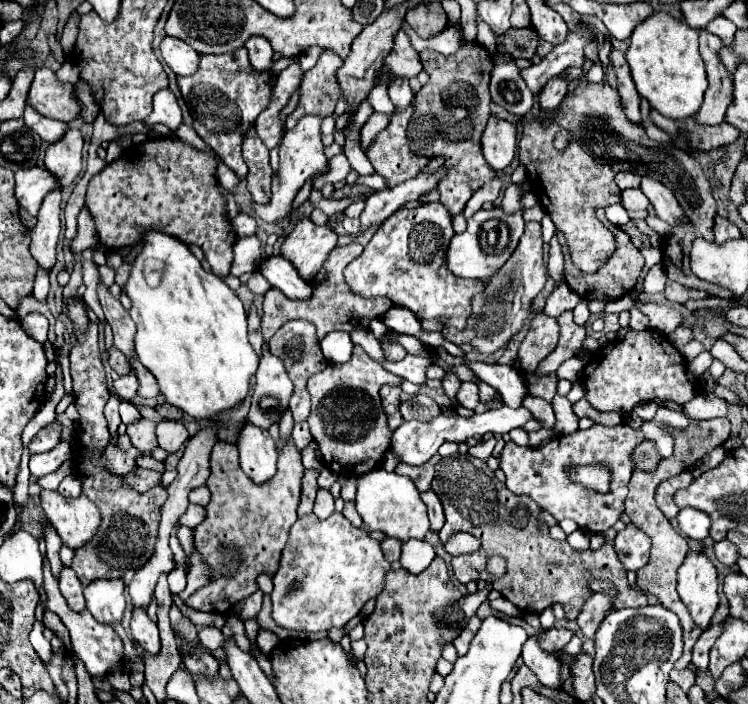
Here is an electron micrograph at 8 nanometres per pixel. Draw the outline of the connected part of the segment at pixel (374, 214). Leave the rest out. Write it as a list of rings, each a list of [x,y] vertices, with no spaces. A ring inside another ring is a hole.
[[[438,168],[434,174],[420,174],[412,180],[406,180],[394,188],[388,188],[388,190],[380,190],[380,192],[374,192],[368,200],[366,200],[366,208],[360,216],[360,222],[362,222],[362,228],[356,235],[344,235],[338,236],[338,246],[344,246],[344,244],[352,244],[358,240],[360,234],[364,234],[368,228],[372,226],[380,226],[384,220],[388,220],[396,210],[400,210],[406,202],[412,202],[416,200],[420,194],[428,192],[428,190],[434,190],[438,180],[444,176],[444,168]]]

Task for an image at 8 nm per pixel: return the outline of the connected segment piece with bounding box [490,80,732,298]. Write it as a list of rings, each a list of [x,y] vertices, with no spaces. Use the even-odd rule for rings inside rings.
[[[586,80],[568,96],[562,100],[558,108],[558,118],[554,124],[544,130],[542,118],[536,118],[532,122],[524,122],[512,114],[502,112],[502,108],[490,106],[492,114],[504,120],[510,120],[512,124],[520,126],[522,136],[518,142],[518,160],[528,172],[528,182],[532,192],[536,194],[538,202],[544,206],[544,210],[552,216],[552,222],[556,230],[566,234],[568,248],[572,254],[572,262],[584,270],[584,272],[596,272],[596,268],[604,262],[608,256],[608,236],[612,236],[596,218],[598,206],[612,204],[612,190],[614,190],[614,176],[622,170],[630,170],[636,174],[644,174],[650,178],[656,178],[664,186],[668,186],[678,204],[684,208],[684,216],[688,224],[676,224],[672,226],[672,232],[662,238],[662,266],[670,280],[686,286],[686,288],[706,288],[710,296],[732,296],[728,290],[708,284],[700,280],[698,276],[692,276],[692,270],[688,268],[688,252],[692,248],[692,240],[696,236],[714,240],[714,218],[716,218],[716,202],[712,198],[712,188],[708,184],[708,178],[702,172],[700,162],[686,150],[676,148],[670,142],[654,142],[646,136],[646,130],[642,124],[634,124],[624,116],[624,108],[620,104],[618,90],[614,90],[610,84],[598,82],[598,84],[586,84]],[[562,128],[572,130],[574,142],[568,146],[568,150],[558,152],[552,146],[554,134]]]

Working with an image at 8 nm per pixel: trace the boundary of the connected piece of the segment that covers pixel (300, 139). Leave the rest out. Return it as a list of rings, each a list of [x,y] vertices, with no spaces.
[[[302,116],[296,124],[296,128],[286,130],[282,142],[280,142],[280,170],[274,174],[272,180],[272,202],[268,205],[251,203],[251,207],[258,218],[264,222],[276,222],[292,212],[292,200],[296,192],[304,186],[304,182],[314,174],[326,174],[328,172],[328,158],[324,156],[324,144],[322,144],[322,118],[320,116]]]

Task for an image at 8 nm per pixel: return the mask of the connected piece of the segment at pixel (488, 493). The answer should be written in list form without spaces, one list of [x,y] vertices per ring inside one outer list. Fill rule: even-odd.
[[[460,452],[442,458],[436,464],[432,490],[440,496],[446,514],[446,524],[438,532],[440,540],[446,542],[456,532],[470,532],[482,542],[476,554],[452,558],[452,570],[460,582],[466,584],[470,580],[490,580],[484,568],[486,560],[492,554],[500,554],[506,558],[508,566],[504,578],[494,582],[494,588],[522,612],[540,614],[552,602],[560,602],[566,618],[574,620],[584,600],[590,596],[586,582],[594,578],[610,580],[618,588],[620,596],[616,608],[638,608],[648,604],[648,598],[642,590],[628,586],[624,566],[618,562],[612,542],[598,550],[574,550],[568,546],[568,542],[552,540],[548,526],[540,524],[542,508],[528,500],[528,496],[512,494],[506,484],[498,484],[494,470],[490,470],[484,460]]]

